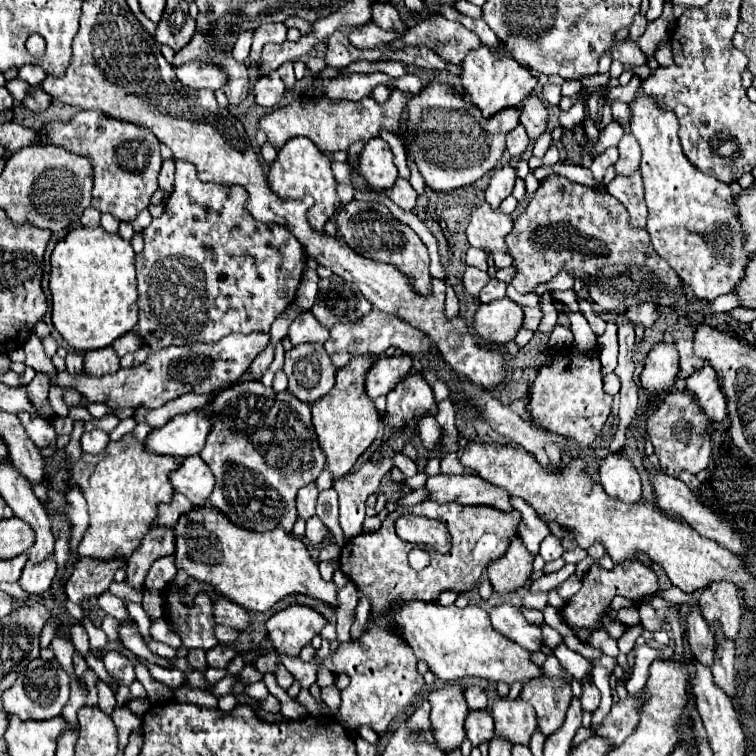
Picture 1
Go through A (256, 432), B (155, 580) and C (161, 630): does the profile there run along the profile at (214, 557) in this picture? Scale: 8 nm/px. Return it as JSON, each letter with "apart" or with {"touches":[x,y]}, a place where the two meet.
{"A":{"touches":[247,527]},"B":{"touches":[174,562]},"C":"apart"}

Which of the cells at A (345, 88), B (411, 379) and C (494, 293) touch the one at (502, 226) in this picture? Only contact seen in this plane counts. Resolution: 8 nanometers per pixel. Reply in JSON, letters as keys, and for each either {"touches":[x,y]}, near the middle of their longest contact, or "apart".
{"A":"apart","B":"apart","C":"apart"}

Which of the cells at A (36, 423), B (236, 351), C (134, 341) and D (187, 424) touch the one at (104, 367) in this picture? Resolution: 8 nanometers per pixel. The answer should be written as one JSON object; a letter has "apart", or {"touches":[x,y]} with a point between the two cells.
{"A":"apart","B":{"touches":[103,374]},"C":{"touches":[115,351]},"D":"apart"}

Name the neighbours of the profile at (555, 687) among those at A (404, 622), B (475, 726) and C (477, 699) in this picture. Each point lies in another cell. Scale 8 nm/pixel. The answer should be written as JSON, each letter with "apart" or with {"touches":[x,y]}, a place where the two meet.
{"A":{"touches":[533,679]},"B":"apart","C":"apart"}

